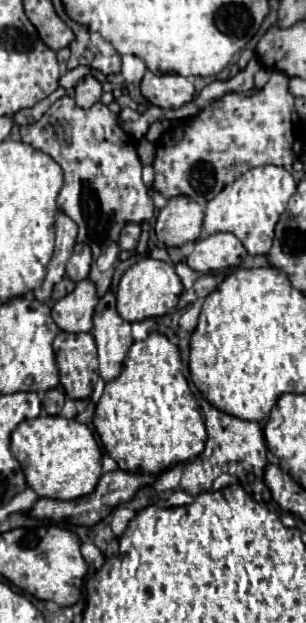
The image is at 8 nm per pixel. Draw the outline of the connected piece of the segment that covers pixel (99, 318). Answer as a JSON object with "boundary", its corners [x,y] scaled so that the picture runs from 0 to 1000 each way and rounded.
{"boundary":[[[353,467],[314,499],[307,499],[307,528],[301,538],[314,541],[320,554],[320,579],[327,579],[327,602],[359,612],[386,605],[399,596],[399,579],[438,551],[425,538],[425,518],[399,515],[379,499],[379,474]]]}

